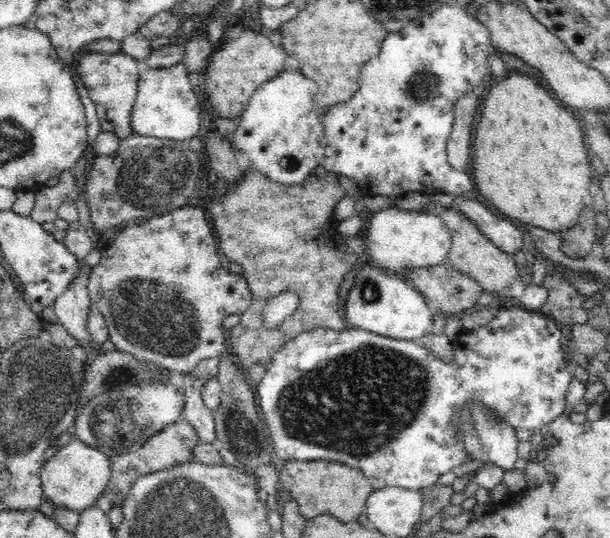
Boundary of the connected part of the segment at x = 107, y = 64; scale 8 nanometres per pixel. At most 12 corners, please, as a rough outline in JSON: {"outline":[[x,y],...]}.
{"outline":[[88,51],[76,71],[101,131],[133,135],[142,64]]}

